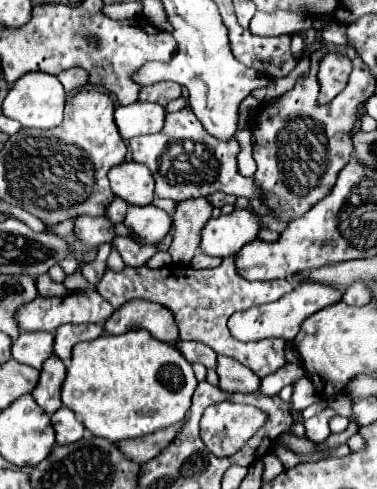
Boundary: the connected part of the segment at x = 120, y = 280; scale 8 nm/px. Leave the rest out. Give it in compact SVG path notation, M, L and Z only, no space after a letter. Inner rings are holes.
M234 257L223 259L222 265L216 269L192 269L190 265L172 263L162 269L150 267L124 267L120 273L106 271L98 283L98 293L108 299L116 309L132 299L148 299L172 309L174 319L180 329L180 339L184 341L200 341L212 347L216 353L236 359L238 363L252 369L260 379L276 373L286 365L286 341L284 339L262 339L252 343L242 343L234 339L226 327L226 321L232 313L250 309L252 305L264 305L280 299L292 291L292 283L286 279L272 281L248 281L238 275Z

